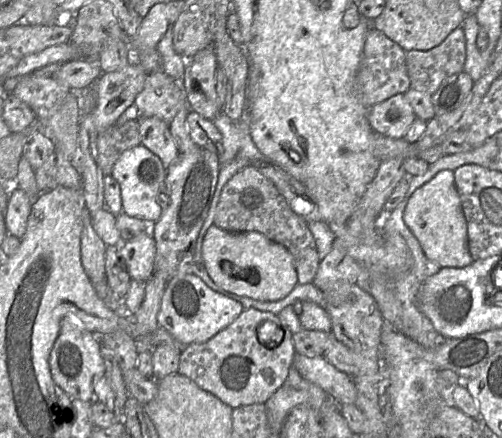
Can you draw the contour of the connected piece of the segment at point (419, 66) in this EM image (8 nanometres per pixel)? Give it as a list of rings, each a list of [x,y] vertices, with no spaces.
[[[461,26],[454,29],[438,46],[405,53],[411,89],[432,95],[448,77],[464,71],[466,41]]]

